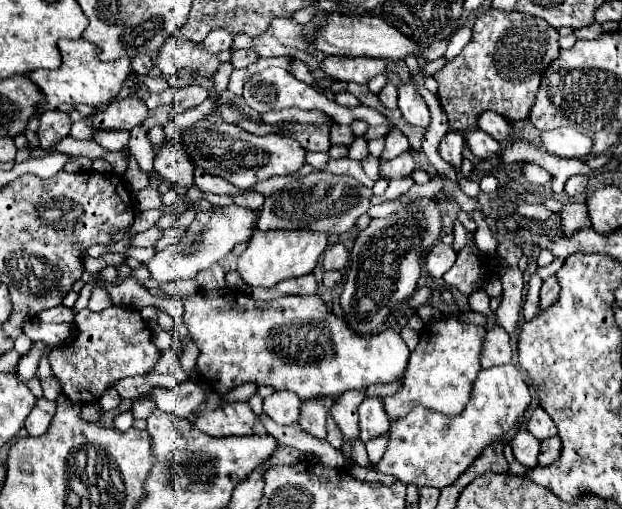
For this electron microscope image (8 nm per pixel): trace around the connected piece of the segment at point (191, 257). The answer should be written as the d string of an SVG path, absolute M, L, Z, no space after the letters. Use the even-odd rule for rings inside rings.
M226 206L222 208L222 216L220 218L210 218L210 212L198 212L196 218L192 220L192 224L186 228L184 238L172 246L168 246L166 250L160 250L154 254L154 258L148 262L148 270L152 272L152 278L158 282L170 282L170 280L188 280L188 278L196 278L196 274L200 270L210 268L212 264L220 262L228 252L232 252L232 248L240 242L248 242L254 228L256 228L256 220L260 210L250 210L250 208L242 208L240 212L236 206ZM238 214L240 214L240 238L232 238L232 234L236 232L236 222L238 222Z

